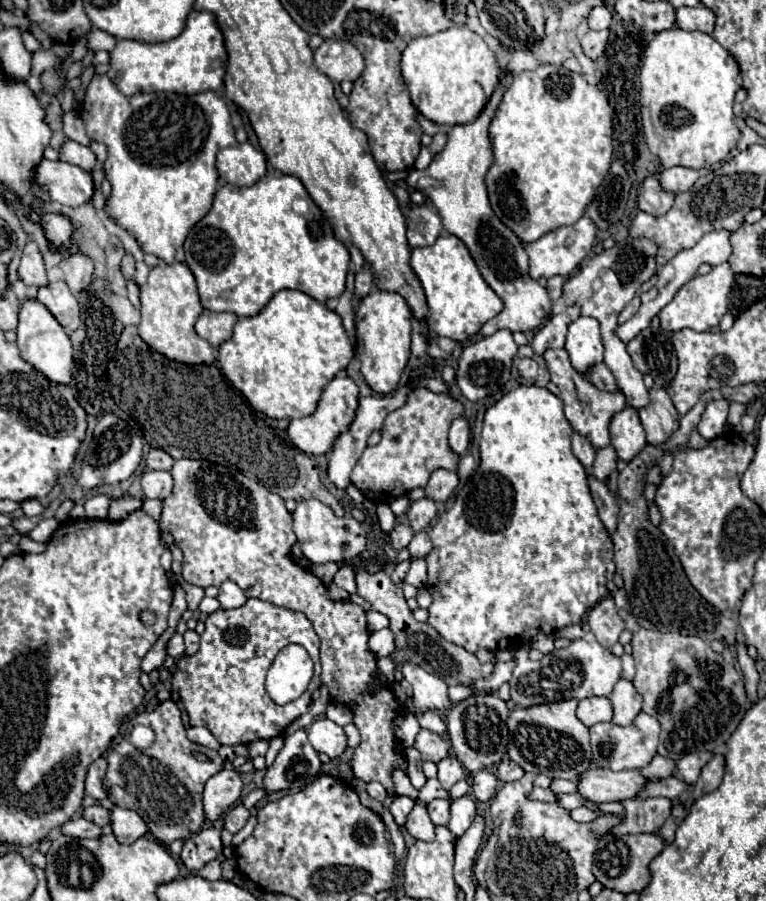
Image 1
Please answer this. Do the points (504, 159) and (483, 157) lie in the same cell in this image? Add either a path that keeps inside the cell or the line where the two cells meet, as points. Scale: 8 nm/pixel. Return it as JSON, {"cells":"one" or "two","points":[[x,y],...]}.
{"cells":"two","points":[[506,88],[495,117],[489,126],[489,138],[491,139],[494,162],[485,176],[485,182],[493,212],[519,238]]}

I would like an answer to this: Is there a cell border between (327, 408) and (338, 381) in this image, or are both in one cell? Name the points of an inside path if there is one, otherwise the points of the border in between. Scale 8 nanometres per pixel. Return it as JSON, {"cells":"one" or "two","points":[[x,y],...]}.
{"cells":"one","points":[[330,395]]}

